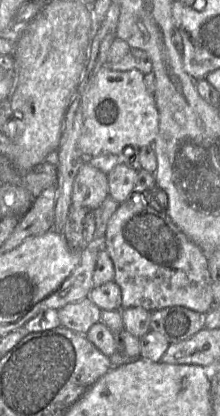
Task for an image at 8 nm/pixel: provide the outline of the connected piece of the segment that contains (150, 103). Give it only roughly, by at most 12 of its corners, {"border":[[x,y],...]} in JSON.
{"border":[[137,69],[97,73],[82,102],[86,159],[153,144],[159,112]]}

